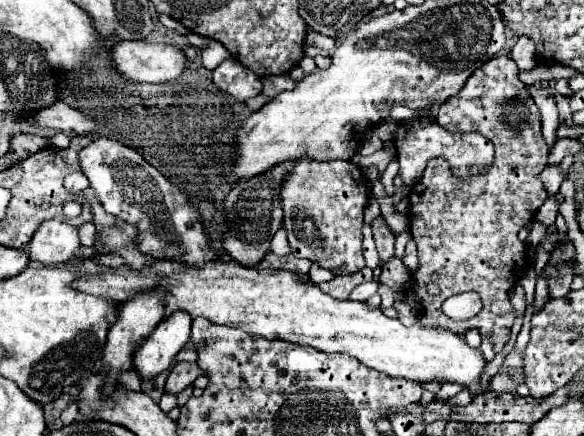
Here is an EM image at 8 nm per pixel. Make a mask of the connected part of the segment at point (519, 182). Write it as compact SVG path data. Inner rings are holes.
M496 56L496 58L488 60L482 68L478 68L478 70L470 76L470 78L466 80L466 84L462 86L462 90L460 90L454 98L448 98L448 100L440 106L440 112L438 112L436 120L438 120L438 124L444 126L446 130L456 130L456 132L480 132L482 136L486 136L486 138L494 144L496 158L494 158L492 168L490 168L484 176L476 176L476 178L472 178L472 180L468 180L468 182L456 180L451 174L450 165L446 164L442 158L434 158L428 162L422 180L420 180L418 184L414 184L412 190L410 190L410 196L408 196L408 200L410 200L410 234L412 234L412 238L414 238L416 246L418 246L418 260L420 260L420 268L418 268L418 272L414 274L414 290L418 292L420 300L422 300L422 306L424 306L424 312L422 312L422 316L420 316L420 322L422 322L422 326L440 326L440 328L450 330L450 332L454 332L454 334L464 334L468 328L478 328L482 336L490 336L490 338L494 340L496 352L500 352L502 346L504 346L504 342L508 340L510 326L513 325L516 317L515 313L512 311L510 288L516 286L516 284L520 282L520 278L524 276L524 266L526 266L526 252L528 252L528 246L526 246L524 242L518 240L518 232L520 232L520 228L522 228L526 222L530 222L530 220L534 218L534 214L538 212L538 208L540 208L540 206L544 204L544 200L548 198L548 192L544 190L544 184L542 184L542 180L540 180L540 172L544 170L546 160L548 160L548 146L544 144L542 130L540 130L540 110L538 110L538 106L534 104L532 96L528 94L528 86L518 78L518 66L516 66L516 62L514 62L512 58L508 58L508 56ZM428 284L436 284L436 286L440 288L440 294L438 294L438 296L428 294L428 292L426 292L426 286L428 286ZM470 290L476 292L476 294L480 296L480 300L482 300L482 304L484 304L482 312L476 314L476 316L472 318L470 324L464 324L464 320L458 322L458 320L450 320L448 316L444 316L444 312L442 312L442 302L444 302L446 298L454 296L454 294L462 294L462 292L470 292Z

